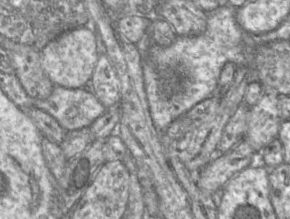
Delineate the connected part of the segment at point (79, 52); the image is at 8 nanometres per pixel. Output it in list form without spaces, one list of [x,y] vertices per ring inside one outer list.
[[[91,26],[70,30],[49,42],[41,51],[41,66],[55,86],[68,89],[85,88],[99,59],[96,34]]]

